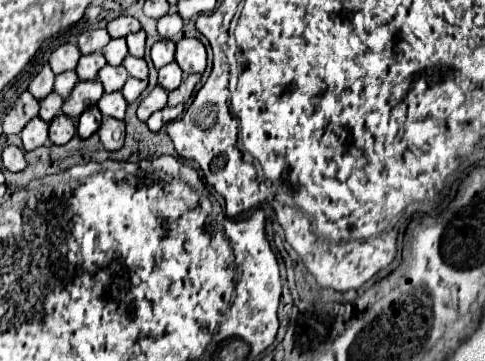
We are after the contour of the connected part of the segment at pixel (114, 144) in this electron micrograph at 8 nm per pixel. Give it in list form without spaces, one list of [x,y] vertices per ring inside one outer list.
[[[104,118],[102,126],[98,130],[98,136],[106,150],[120,150],[124,146],[124,138],[126,138],[126,124],[120,120]]]

